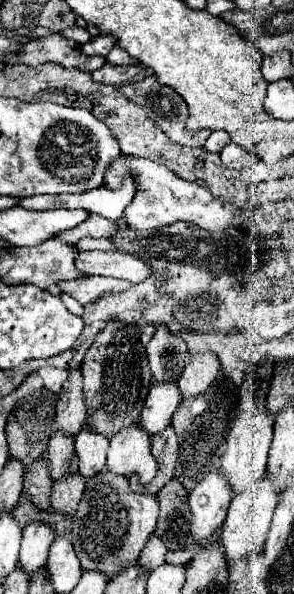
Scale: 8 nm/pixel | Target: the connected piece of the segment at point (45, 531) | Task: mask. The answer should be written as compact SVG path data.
M29 521L23 529L23 541L19 551L19 565L33 575L47 563L49 547L55 539L55 529L43 521Z

